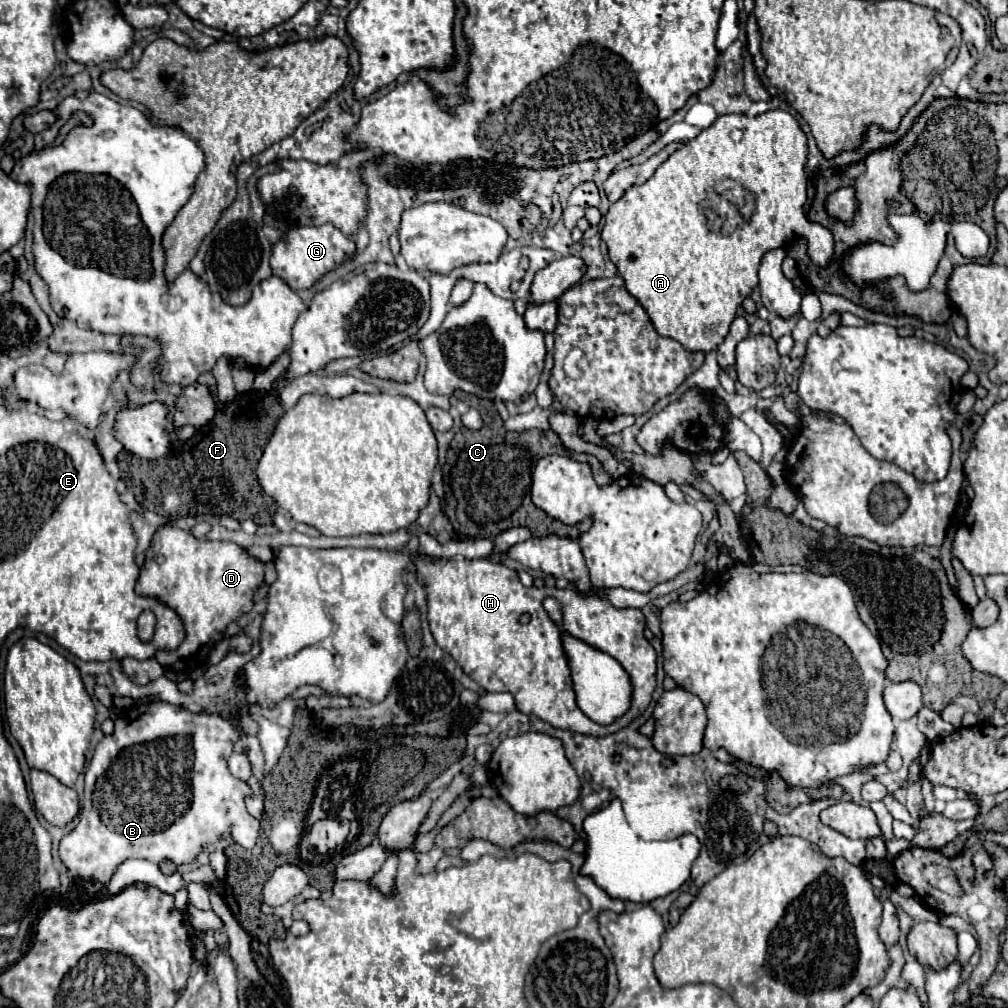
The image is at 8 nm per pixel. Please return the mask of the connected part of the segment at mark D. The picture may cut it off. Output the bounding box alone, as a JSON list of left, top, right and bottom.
[136,526,264,672]

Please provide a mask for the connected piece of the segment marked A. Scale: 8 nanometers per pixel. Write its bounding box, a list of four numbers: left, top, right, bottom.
[602,110,812,354]

